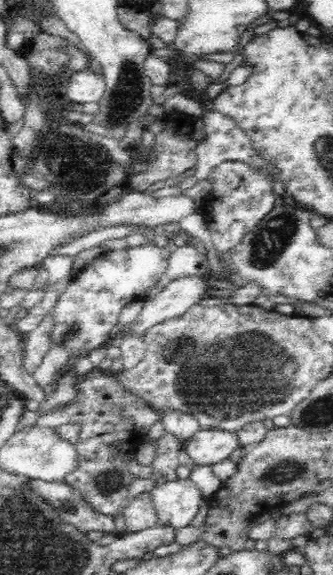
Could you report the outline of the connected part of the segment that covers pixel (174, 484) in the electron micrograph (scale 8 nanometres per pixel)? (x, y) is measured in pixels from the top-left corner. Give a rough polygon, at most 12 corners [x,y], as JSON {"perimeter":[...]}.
{"perimeter":[[167,479],[152,490],[158,524],[177,529],[193,519],[200,489]]}

